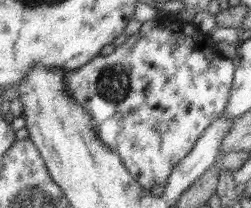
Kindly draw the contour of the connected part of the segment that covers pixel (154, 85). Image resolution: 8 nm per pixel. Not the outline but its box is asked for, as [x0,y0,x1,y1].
[64,19,235,191]

